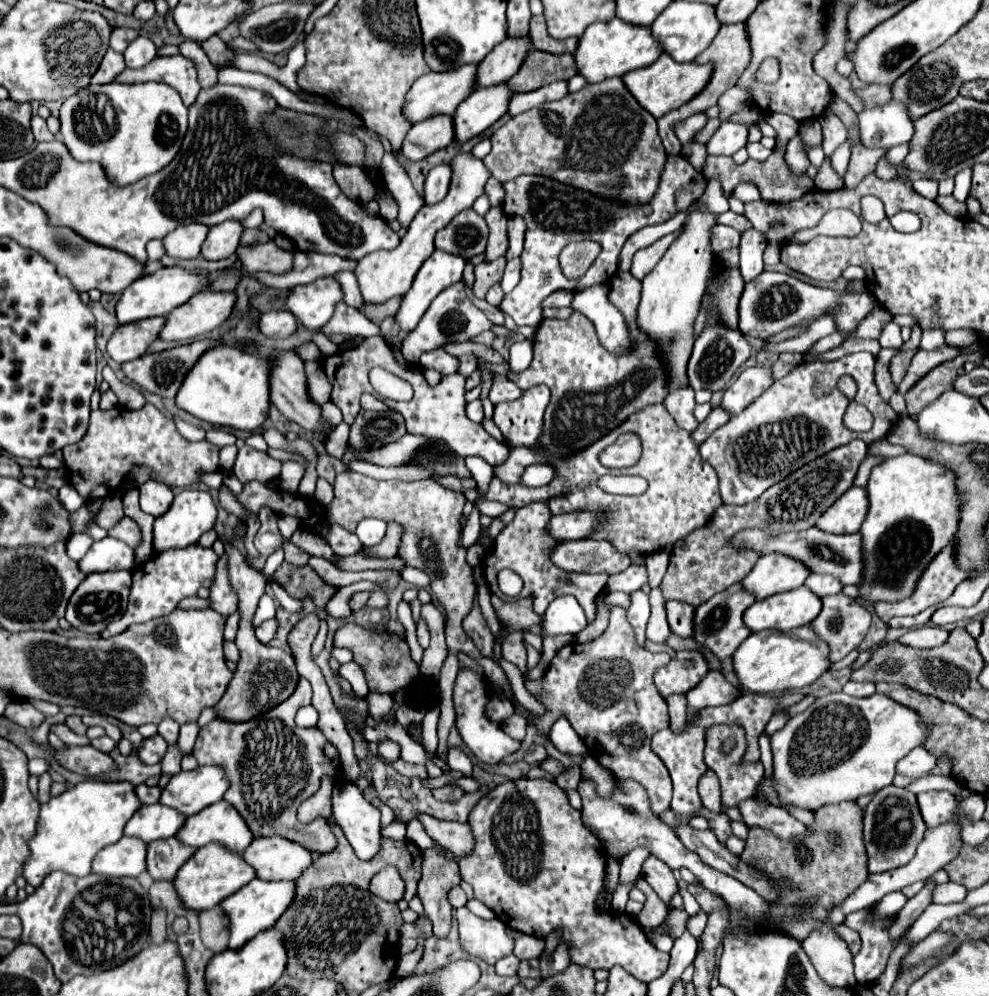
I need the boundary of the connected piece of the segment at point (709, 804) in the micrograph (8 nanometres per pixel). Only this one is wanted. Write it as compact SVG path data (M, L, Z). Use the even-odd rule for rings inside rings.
M708 769L698 781L698 793L702 797L702 805L710 811L720 811L720 781L712 769Z

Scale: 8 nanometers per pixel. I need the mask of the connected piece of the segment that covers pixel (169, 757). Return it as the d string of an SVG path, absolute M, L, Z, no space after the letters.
M174 745L174 747L170 747L168 749L168 753L166 753L166 759L162 761L162 773L164 775L178 775L182 769L180 769L180 751L178 751L178 747Z

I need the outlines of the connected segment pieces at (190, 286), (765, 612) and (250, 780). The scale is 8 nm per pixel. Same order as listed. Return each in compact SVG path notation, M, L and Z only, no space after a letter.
M164 267L152 275L136 279L120 297L116 303L116 319L118 325L128 325L140 319L148 317L164 317L174 307L186 303L192 295L200 293L208 285L208 273L206 271L184 271L180 267Z
M806 587L772 595L764 601L756 601L744 613L746 627L756 633L764 629L790 631L812 623L822 609L820 597L812 595Z
M300 677L296 691L286 701L248 723L234 725L214 719L200 729L192 755L198 765L216 765L226 773L230 787L224 799L242 815L254 837L282 835L312 855L322 855L336 847L336 837L326 825L326 819L316 817L304 825L296 819L296 809L318 791L322 775L328 773L332 779L340 777L340 757L320 729L296 727L294 715L300 707L310 705L310 697L310 681Z

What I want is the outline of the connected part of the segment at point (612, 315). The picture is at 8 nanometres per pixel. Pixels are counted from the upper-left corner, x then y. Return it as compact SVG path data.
M596 285L578 291L574 293L572 309L590 317L590 321L596 325L600 343L608 351L618 353L630 349L630 337L626 331L624 317L620 315L620 311L616 311L616 307L608 303L608 291L610 291L608 285Z

